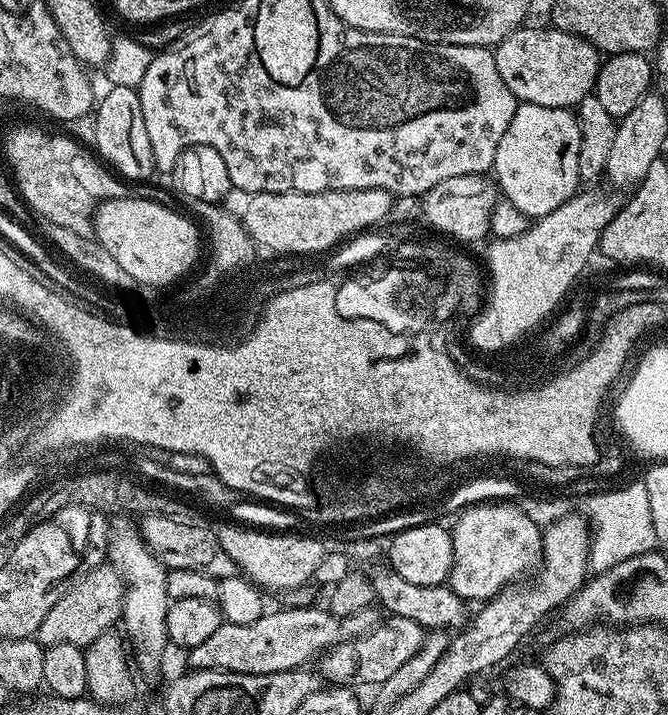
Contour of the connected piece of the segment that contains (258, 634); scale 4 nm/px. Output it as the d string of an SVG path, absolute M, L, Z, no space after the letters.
M285 607L285 612L265 611L253 624L222 622L202 646L194 646L187 653L193 669L209 668L211 672L237 672L238 674L274 674L295 672L317 659L321 654L343 640L355 640L372 631L378 623L377 609L369 607L360 613L340 619L327 607Z

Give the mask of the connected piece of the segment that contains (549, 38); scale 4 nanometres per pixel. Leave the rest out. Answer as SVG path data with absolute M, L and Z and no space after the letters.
M547 26L548 28L528 27L517 28L501 44L495 45L494 55L498 74L502 74L502 82L506 82L506 90L510 90L510 94L514 94L517 101L525 104L569 110L577 107L585 97L593 93L602 63L601 53L592 43L588 43L569 32L560 31L554 26Z

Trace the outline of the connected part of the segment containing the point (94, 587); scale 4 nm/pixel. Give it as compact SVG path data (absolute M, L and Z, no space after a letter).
M105 562L90 569L87 574L81 576L70 590L42 618L42 626L38 626L35 639L41 644L57 644L58 642L70 642L70 646L78 646L85 649L99 636L104 635L113 627L112 623L121 619L124 604L125 583L115 566Z

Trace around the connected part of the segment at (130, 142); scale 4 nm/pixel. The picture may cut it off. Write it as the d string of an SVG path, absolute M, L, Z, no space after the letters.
M111 85L105 96L99 97L94 108L96 116L96 146L95 151L125 181L144 180L156 172L154 150L150 148L150 137L146 131L146 118L142 118L142 102L137 89L130 86Z

